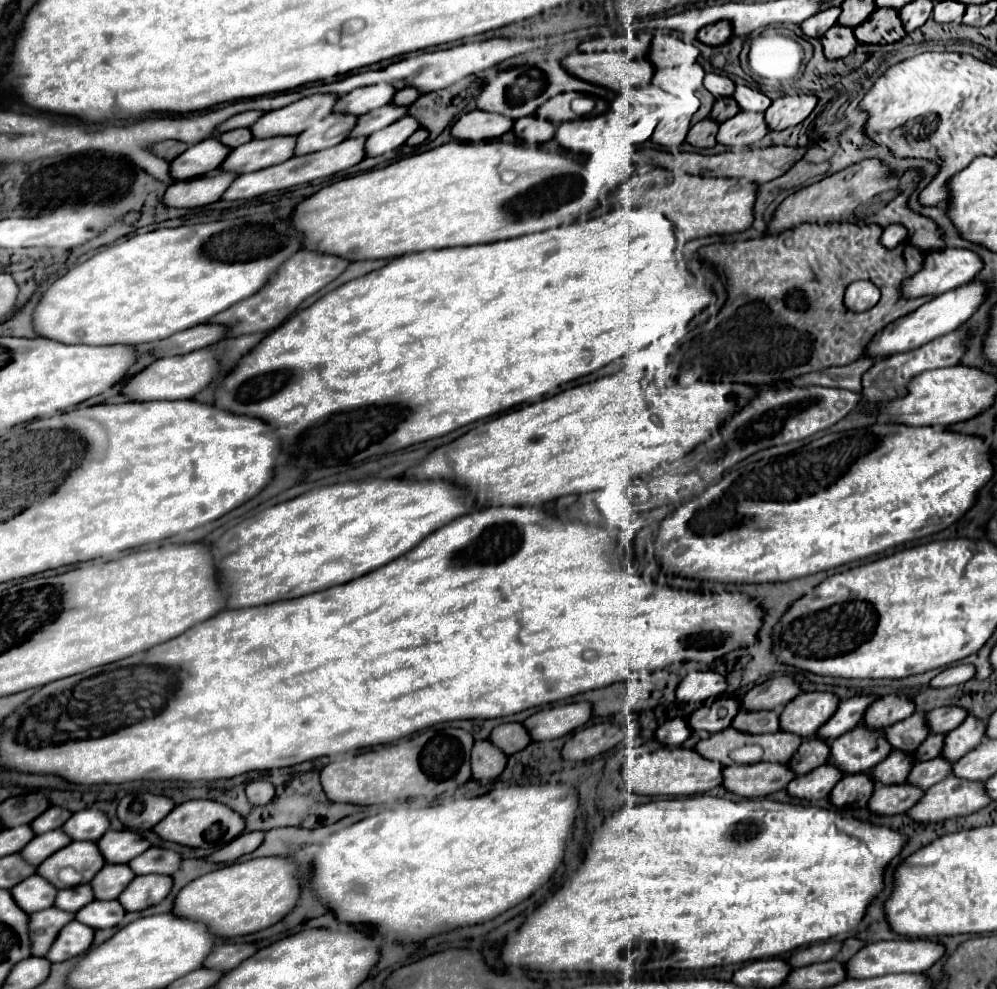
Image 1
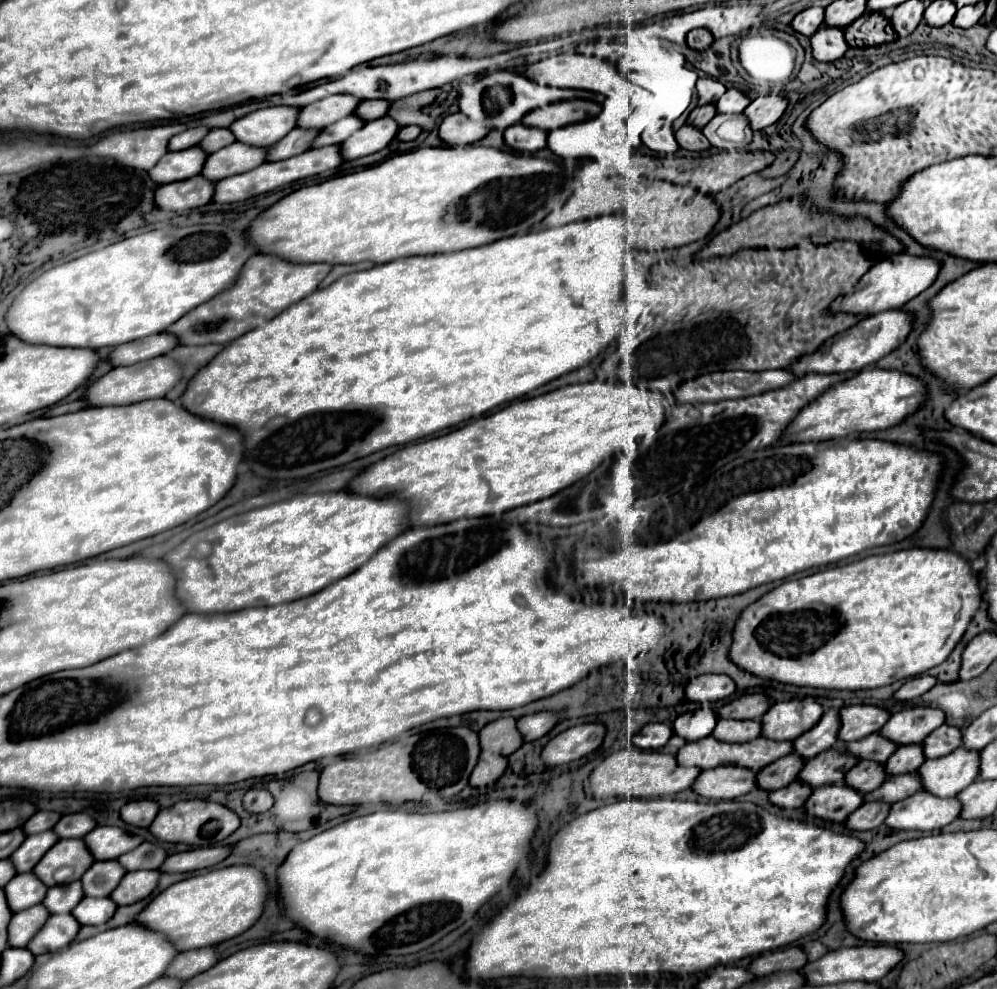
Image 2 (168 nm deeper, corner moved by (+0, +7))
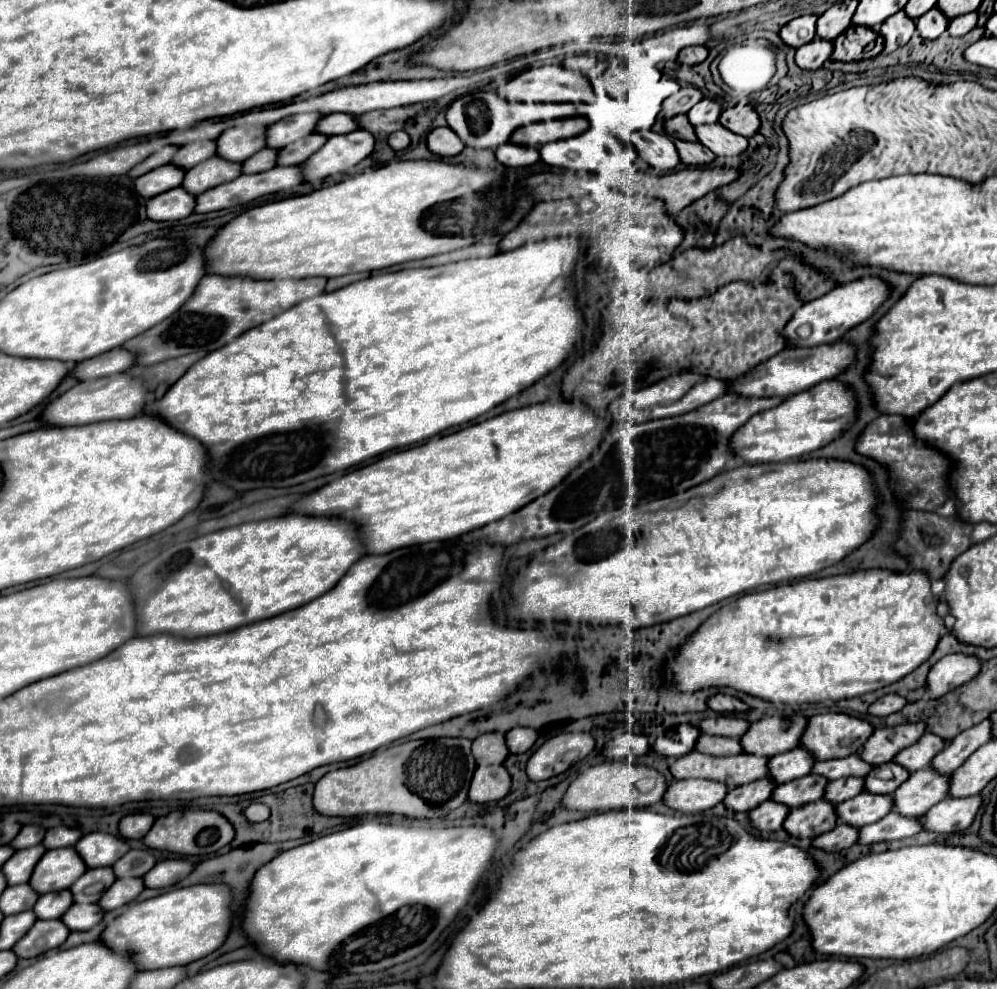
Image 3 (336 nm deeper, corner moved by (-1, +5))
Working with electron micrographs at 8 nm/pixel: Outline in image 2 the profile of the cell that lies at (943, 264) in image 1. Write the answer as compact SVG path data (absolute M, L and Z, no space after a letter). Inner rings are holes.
M894 255L890 259L878 261L870 271L860 279L860 283L844 295L838 295L834 303L830 305L830 311L834 313L852 313L852 315L866 315L872 317L874 313L882 313L886 309L898 309L918 293L922 293L926 287L930 287L940 271L940 263L928 257L912 257L912 255Z

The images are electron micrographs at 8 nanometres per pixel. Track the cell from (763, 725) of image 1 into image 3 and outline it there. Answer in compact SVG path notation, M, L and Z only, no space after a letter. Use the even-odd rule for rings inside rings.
M701 735L695 749L701 753L711 755L727 755L727 753L741 753L741 741L735 737L717 737L717 735Z

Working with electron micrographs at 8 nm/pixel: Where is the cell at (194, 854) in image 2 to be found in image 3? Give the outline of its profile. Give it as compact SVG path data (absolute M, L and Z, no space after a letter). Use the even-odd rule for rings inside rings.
M165 859L159 861L145 877L145 885L151 889L159 889L159 887L169 887L175 885L177 881L185 879L191 871L195 869L195 863L187 861L187 859Z

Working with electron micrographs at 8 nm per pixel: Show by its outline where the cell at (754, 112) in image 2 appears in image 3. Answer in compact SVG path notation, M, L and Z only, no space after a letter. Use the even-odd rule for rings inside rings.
M739 101L737 105L727 107L723 111L723 117L719 119L719 123L723 123L733 133L751 137L759 129L759 113L751 101Z

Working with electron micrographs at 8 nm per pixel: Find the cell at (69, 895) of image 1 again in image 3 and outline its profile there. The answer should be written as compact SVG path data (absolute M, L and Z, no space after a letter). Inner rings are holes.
M69 889L57 893L45 893L35 903L33 911L37 919L61 919L63 913L73 905L73 895Z

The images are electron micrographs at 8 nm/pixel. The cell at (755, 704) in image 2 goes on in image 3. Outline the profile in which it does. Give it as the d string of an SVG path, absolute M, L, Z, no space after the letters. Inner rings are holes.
M713 715L699 723L701 733L725 735L725 737L743 737L749 729L749 721L733 715Z

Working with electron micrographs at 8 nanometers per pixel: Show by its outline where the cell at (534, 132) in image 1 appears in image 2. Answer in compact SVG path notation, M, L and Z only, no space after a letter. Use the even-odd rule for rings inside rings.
M516 123L504 131L504 141L518 153L534 153L546 147L546 131Z

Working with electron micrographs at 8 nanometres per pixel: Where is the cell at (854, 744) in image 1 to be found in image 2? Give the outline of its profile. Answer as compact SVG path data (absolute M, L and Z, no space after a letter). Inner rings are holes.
M828 749L806 761L806 767L802 767L798 773L798 781L806 783L812 789L824 785L842 785L846 771L856 763L858 759L836 749Z

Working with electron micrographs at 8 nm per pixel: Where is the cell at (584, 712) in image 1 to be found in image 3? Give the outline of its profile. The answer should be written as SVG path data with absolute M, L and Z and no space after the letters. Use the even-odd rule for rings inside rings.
M515 727L511 729L505 739L507 739L507 747L511 753L525 753L533 747L533 743L537 741L539 733L533 727Z

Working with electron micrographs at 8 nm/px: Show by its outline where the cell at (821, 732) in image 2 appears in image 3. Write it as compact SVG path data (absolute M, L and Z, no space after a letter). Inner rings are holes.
M795 747L793 751L771 757L771 779L777 783L787 783L797 777L811 773L815 763L815 755L805 747Z

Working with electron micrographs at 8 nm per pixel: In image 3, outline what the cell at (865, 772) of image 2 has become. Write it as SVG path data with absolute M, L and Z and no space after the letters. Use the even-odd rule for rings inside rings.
M847 777L847 779L839 779L839 781L831 781L827 785L827 801L831 803L843 803L855 795L859 795L863 791L863 779L861 777Z

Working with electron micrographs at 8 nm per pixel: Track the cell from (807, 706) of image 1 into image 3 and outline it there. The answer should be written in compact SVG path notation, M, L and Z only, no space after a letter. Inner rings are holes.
M773 715L751 723L749 731L743 735L743 749L749 753L759 753L763 757L773 757L795 749L807 729L809 719L805 715Z

